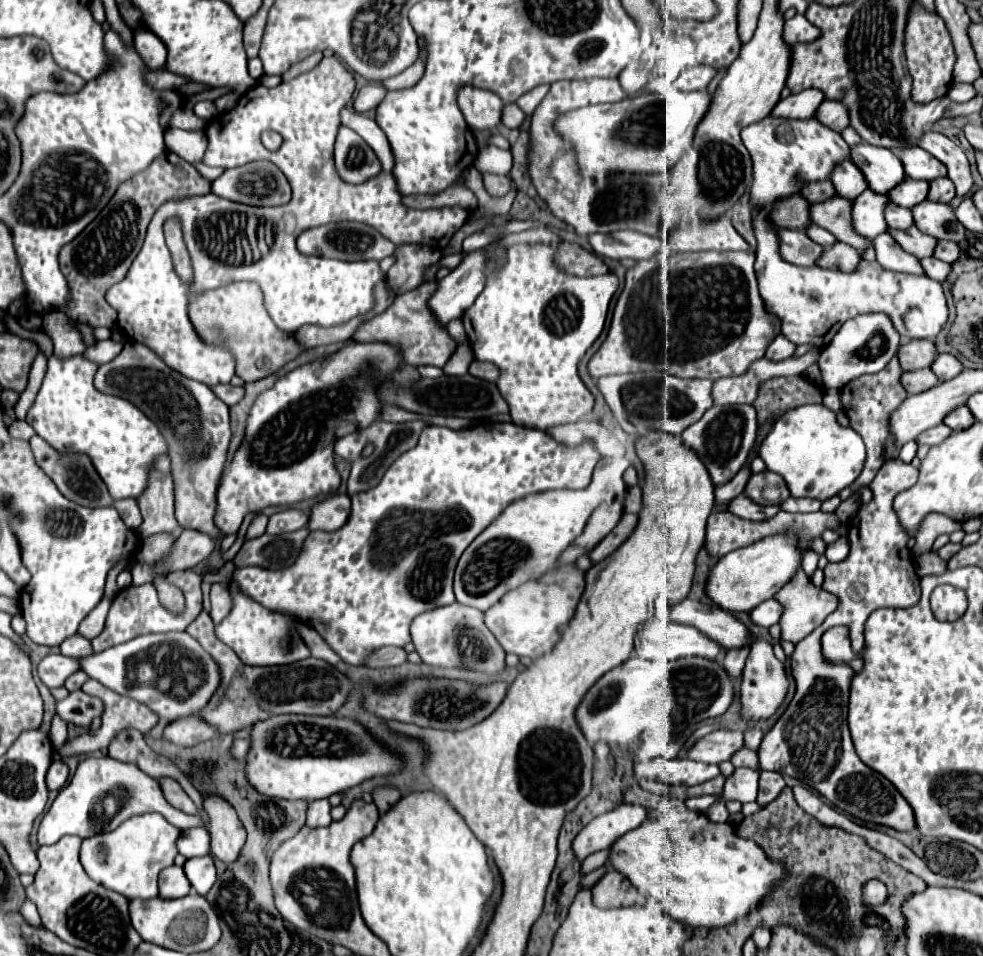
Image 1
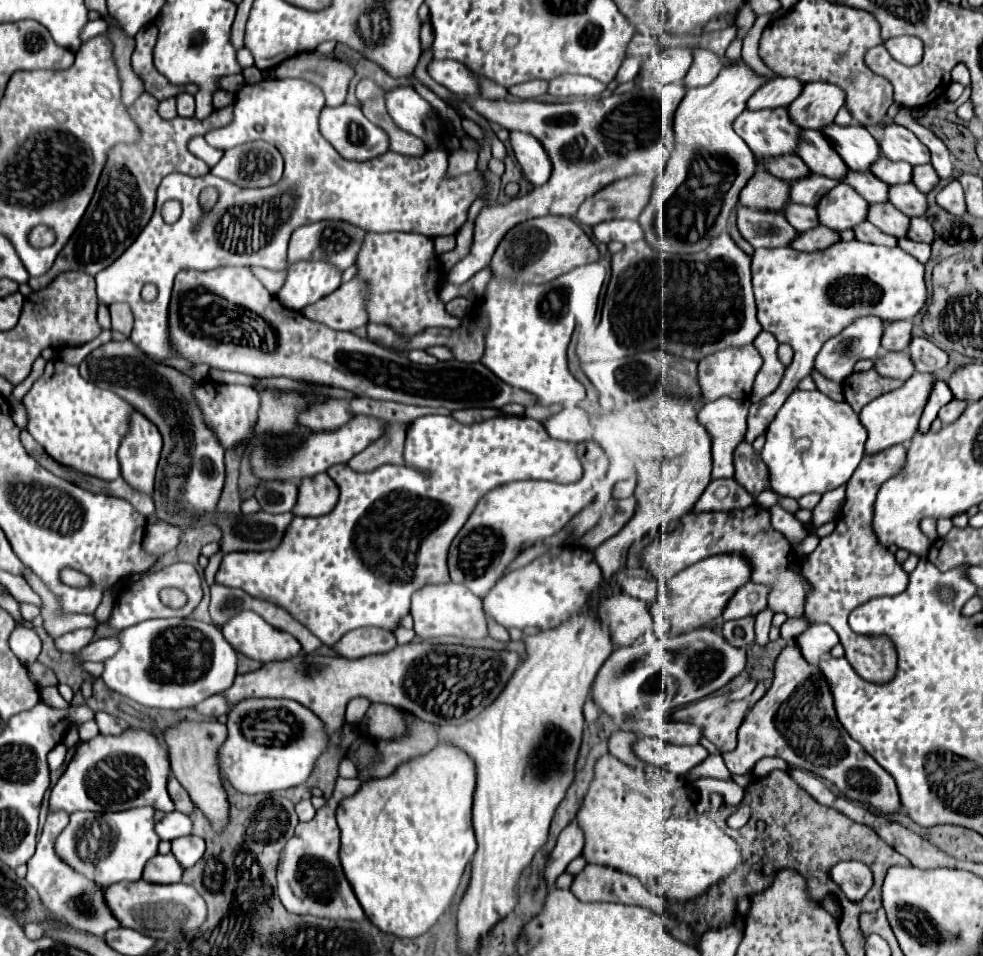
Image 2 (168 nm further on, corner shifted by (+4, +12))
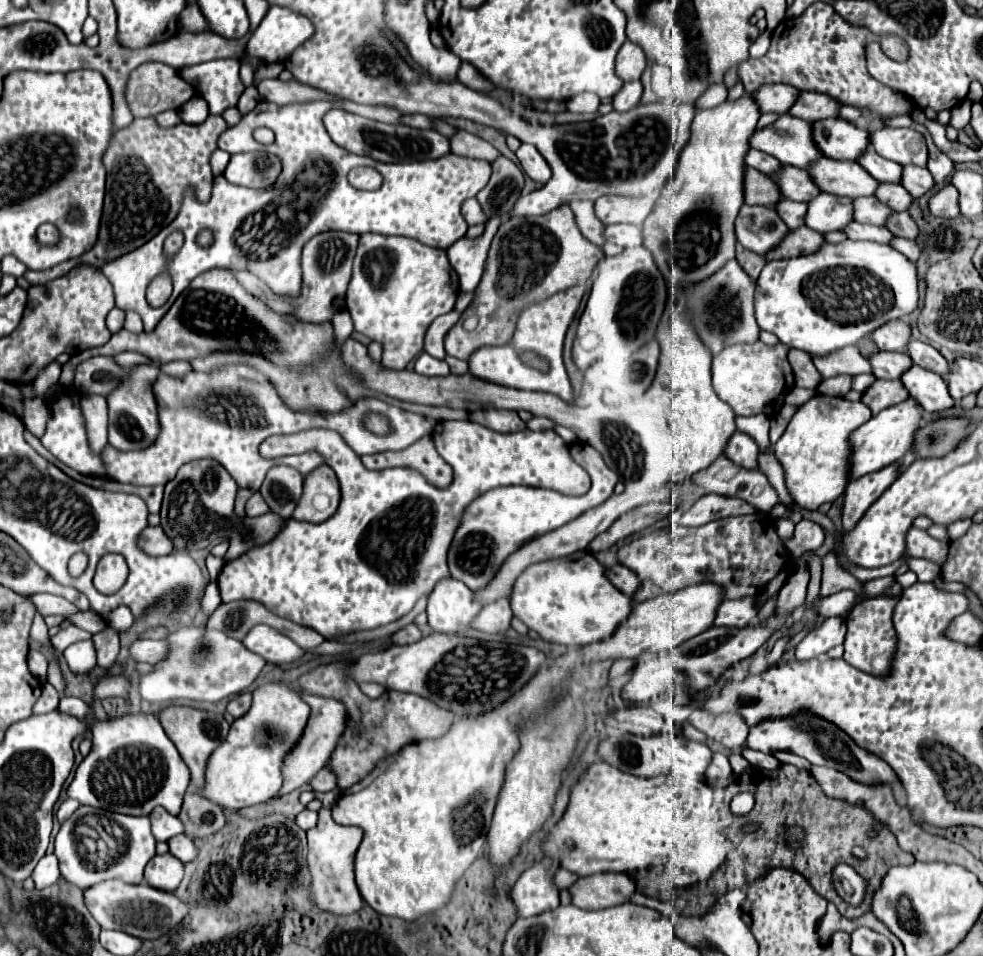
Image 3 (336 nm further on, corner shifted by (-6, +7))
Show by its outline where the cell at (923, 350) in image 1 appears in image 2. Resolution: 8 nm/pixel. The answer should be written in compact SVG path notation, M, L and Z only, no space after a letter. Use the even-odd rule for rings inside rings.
M892 321L884 325L882 347L886 351L906 351L912 339L912 321Z

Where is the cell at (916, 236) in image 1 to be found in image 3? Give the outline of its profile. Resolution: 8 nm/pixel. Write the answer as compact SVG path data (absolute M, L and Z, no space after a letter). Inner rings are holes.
M856 198L854 200L854 220L872 226L886 226L886 218L890 218L890 206L882 206L878 198Z

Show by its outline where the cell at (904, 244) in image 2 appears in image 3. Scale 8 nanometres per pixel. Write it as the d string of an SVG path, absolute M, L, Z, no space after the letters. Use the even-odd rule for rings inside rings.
M896 238L896 240L892 240L892 246L894 246L898 252L902 252L908 260L912 260L912 262L916 262L916 260L920 258L920 248L918 248L918 244L916 244L914 240Z

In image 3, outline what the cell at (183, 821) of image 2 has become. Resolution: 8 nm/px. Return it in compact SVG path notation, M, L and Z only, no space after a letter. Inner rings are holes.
M154 808L154 812L150 814L150 820L152 820L152 832L158 842L168 842L178 834L184 834L182 820L178 816L168 814L162 808Z

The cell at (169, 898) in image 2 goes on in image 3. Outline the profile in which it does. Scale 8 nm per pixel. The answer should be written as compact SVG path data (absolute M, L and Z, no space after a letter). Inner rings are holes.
M106 880L98 886L92 886L84 892L84 900L92 916L98 920L102 928L108 930L122 930L142 940L154 940L164 936L168 930L178 926L186 914L190 912L186 902L180 902L176 894L152 888L148 884L126 884L122 880Z

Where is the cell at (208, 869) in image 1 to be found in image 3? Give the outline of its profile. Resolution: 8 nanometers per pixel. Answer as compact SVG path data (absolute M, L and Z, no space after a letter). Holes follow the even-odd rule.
M180 834L176 838L170 838L168 840L170 844L170 854L176 856L180 862L192 862L196 856L198 856L198 846L194 844L194 840L186 834Z

